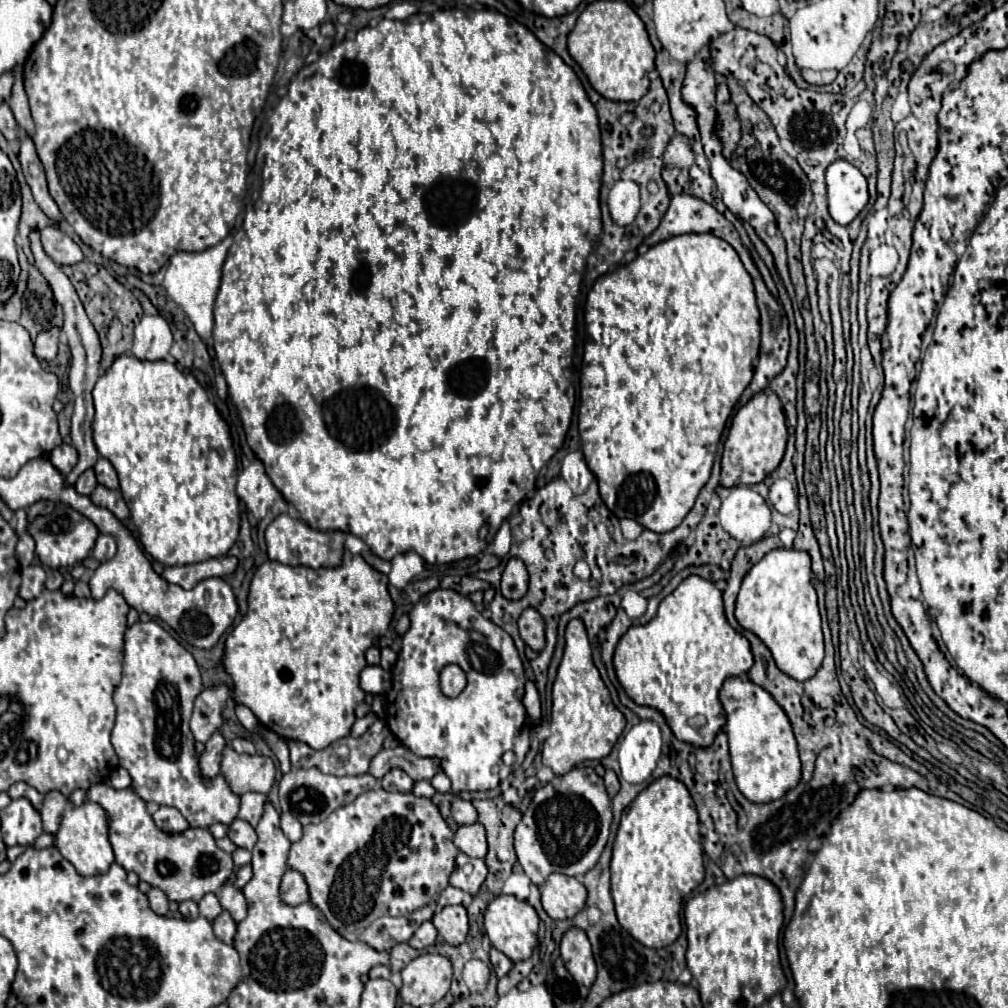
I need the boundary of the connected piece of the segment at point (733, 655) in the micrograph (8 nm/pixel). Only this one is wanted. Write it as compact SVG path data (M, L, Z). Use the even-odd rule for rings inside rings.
M689 575L679 583L679 587L671 595L667 595L661 601L657 615L647 625L631 627L621 637L615 649L613 663L619 683L637 705L649 705L659 709L665 715L677 739L707 747L711 745L717 731L727 723L727 715L719 701L719 689L727 677L739 677L751 669L753 653L749 641L727 623L723 611L723 597L721 591L715 587L715 583L699 575ZM695 715L705 717L705 727L693 727L689 723L691 717Z

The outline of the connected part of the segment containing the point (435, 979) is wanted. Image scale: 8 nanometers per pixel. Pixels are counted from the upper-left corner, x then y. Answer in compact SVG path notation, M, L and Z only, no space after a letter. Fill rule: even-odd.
M425 953L413 959L403 971L403 987L399 991L403 1003L421 1007L433 1005L449 991L453 969L451 961L439 953Z

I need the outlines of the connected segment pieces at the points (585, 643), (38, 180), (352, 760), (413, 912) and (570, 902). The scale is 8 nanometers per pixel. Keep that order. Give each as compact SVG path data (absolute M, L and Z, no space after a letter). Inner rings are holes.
M571 619L565 631L565 653L553 683L551 735L543 743L543 765L551 767L555 775L565 775L571 767L585 759L603 759L611 753L625 727L625 715L613 705L611 693L603 683L599 669L593 663L593 651L581 619Z
M29 137L21 139L19 141L19 161L21 161L21 169L25 173L25 179L33 191L33 197L37 201L37 205L43 209L43 213L55 221L55 223L61 223L63 217L61 217L61 211L57 207L57 203L51 199L49 191L47 191L47 181L45 181L45 171L43 171L43 165L39 161L39 155L35 151L35 145Z
M377 719L365 735L361 737L343 737L339 741L335 741L333 745L315 751L311 749L307 743L299 743L299 741L289 741L289 751L291 751L291 767L299 769L299 767L317 767L323 773L333 773L333 775L363 775L369 769L371 759L383 749L383 741L389 735L389 727L385 725L385 721Z
M381 787L371 789L355 799L355 803L333 811L317 825L305 825L303 837L291 845L287 865L303 873L311 901L323 911L331 927L349 941L365 941L377 951L389 951L393 945L409 941L419 925L433 917L431 899L421 899L417 905L415 889L445 889L449 875L455 869L459 849L453 845L453 833L431 799L415 797L413 793L387 793Z
M553 873L541 887L541 903L551 919L575 917L587 899L585 885L569 875Z

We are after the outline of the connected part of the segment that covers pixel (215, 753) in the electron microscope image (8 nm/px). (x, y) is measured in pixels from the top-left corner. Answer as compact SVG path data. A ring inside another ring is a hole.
M217 731L215 735L211 735L211 739L205 743L205 751L199 759L199 769L203 777L215 777L221 771L221 753L225 749L227 741L225 737Z

